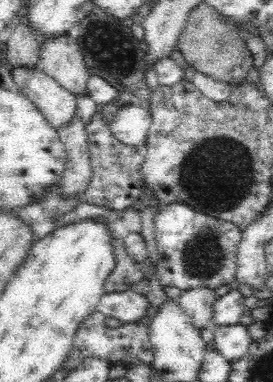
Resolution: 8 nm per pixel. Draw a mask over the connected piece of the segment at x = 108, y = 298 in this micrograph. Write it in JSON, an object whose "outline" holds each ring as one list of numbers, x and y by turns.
{"outline":[[131,289,117,293,105,292,96,307,96,311,105,318,115,317,122,324,140,322,146,309,146,297]]}

